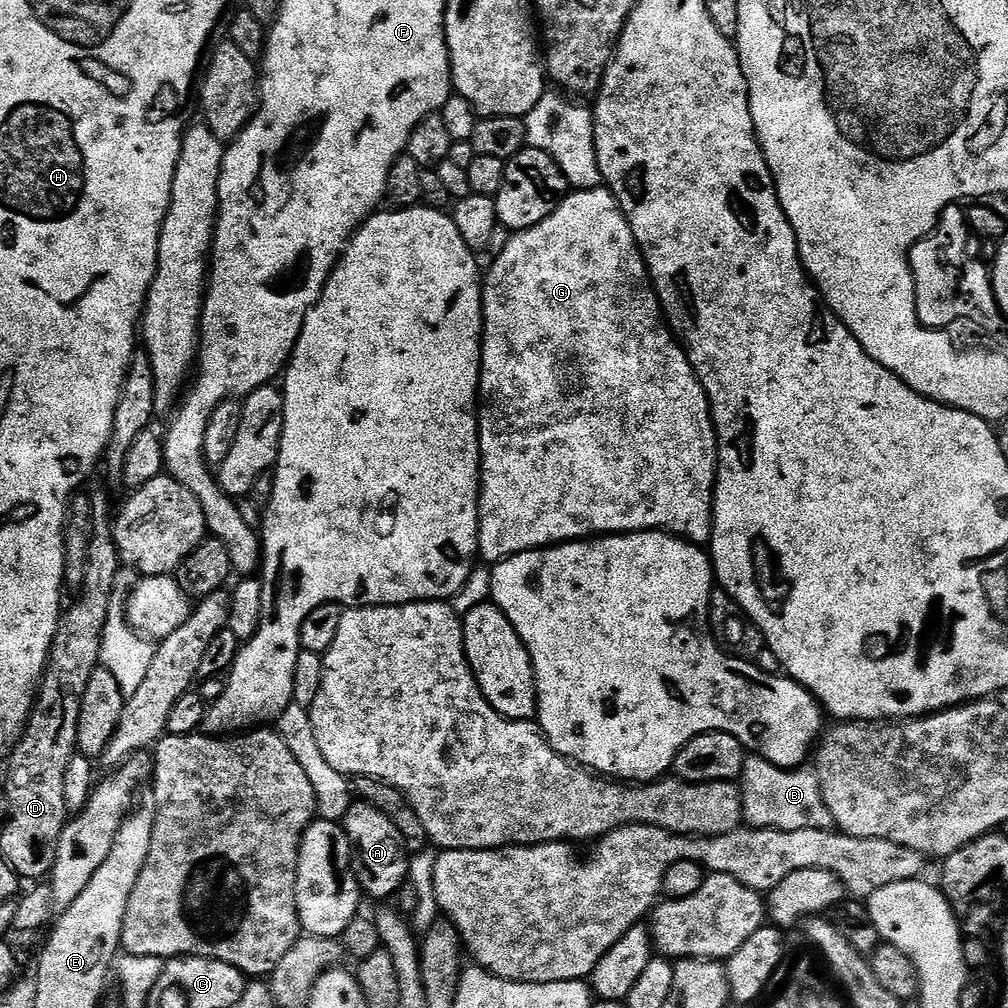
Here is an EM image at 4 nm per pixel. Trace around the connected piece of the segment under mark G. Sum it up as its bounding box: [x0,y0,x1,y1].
[478,186,717,562]

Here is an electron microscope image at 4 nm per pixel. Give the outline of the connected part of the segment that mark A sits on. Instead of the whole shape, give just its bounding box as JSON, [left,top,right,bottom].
[342,798,410,900]

